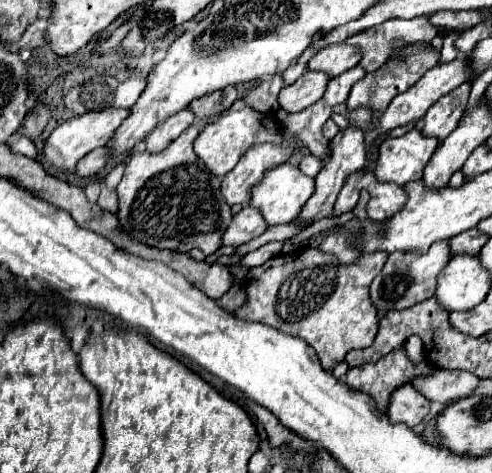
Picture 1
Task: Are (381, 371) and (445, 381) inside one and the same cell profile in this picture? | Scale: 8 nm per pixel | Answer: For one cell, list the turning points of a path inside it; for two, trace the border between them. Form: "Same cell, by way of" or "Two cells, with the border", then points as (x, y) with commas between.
Two cells, with the border (412, 383), (415, 379), (418, 379), (419, 377), (429, 376), (430, 374), (432, 374), (432, 372), (435, 372), (436, 368)

